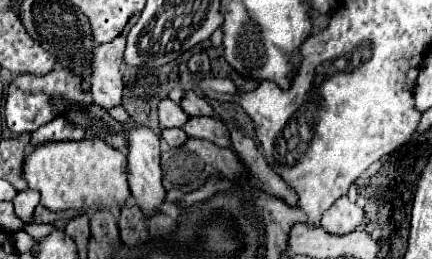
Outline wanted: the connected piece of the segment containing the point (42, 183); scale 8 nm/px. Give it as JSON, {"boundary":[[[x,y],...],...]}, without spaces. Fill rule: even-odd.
{"boundary":[[[102,139],[42,143],[28,151],[22,175],[26,185],[40,193],[40,205],[50,211],[110,207],[112,203],[122,205],[130,197],[124,163],[126,157],[118,149],[108,147]]]}

